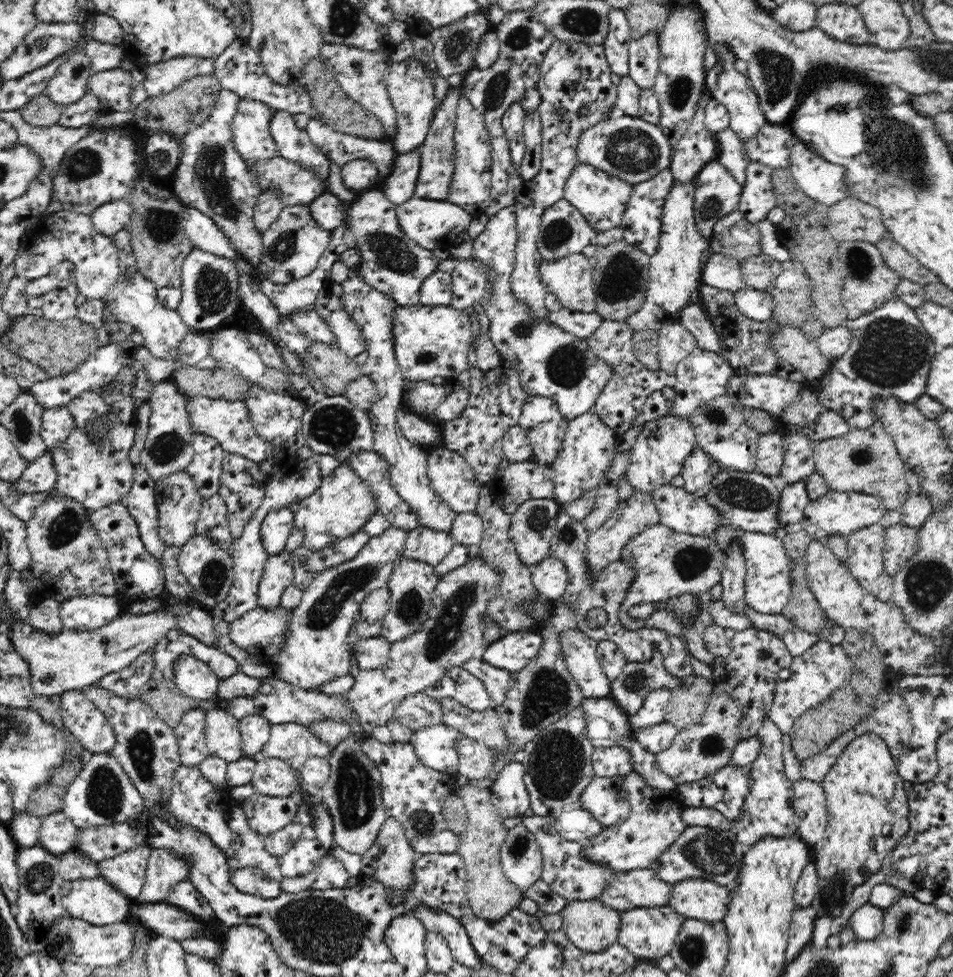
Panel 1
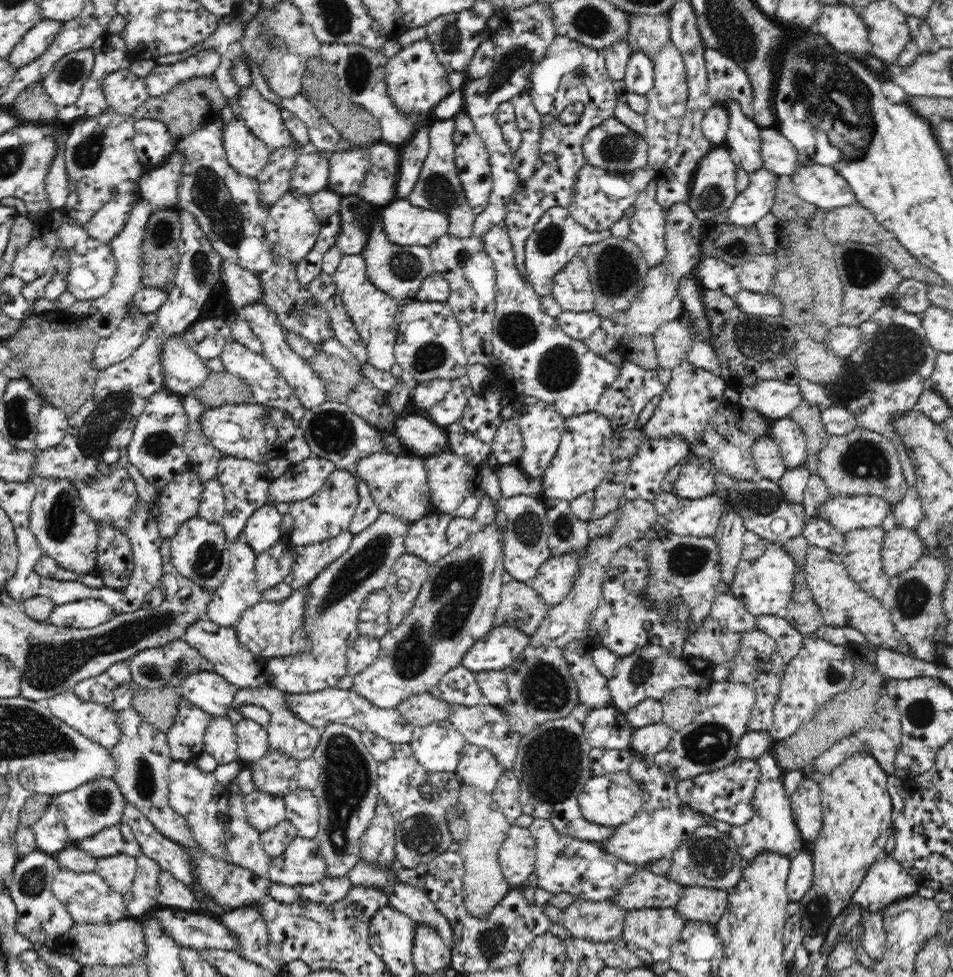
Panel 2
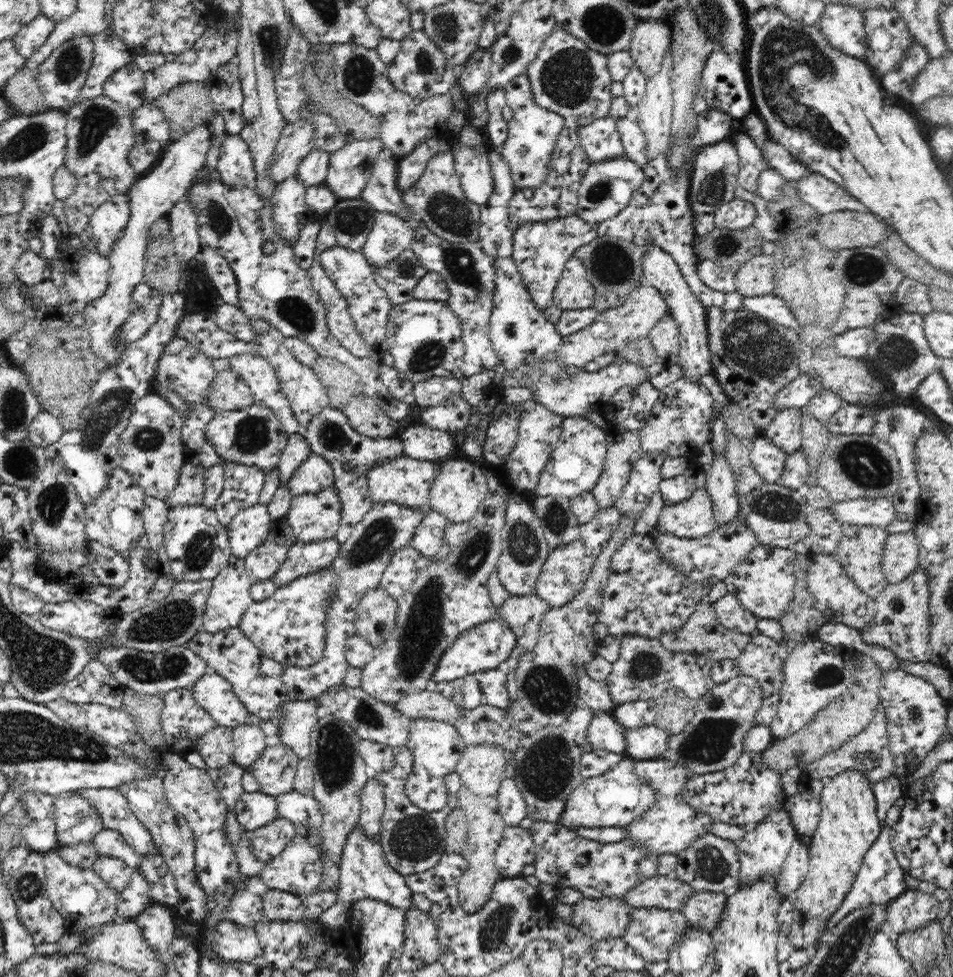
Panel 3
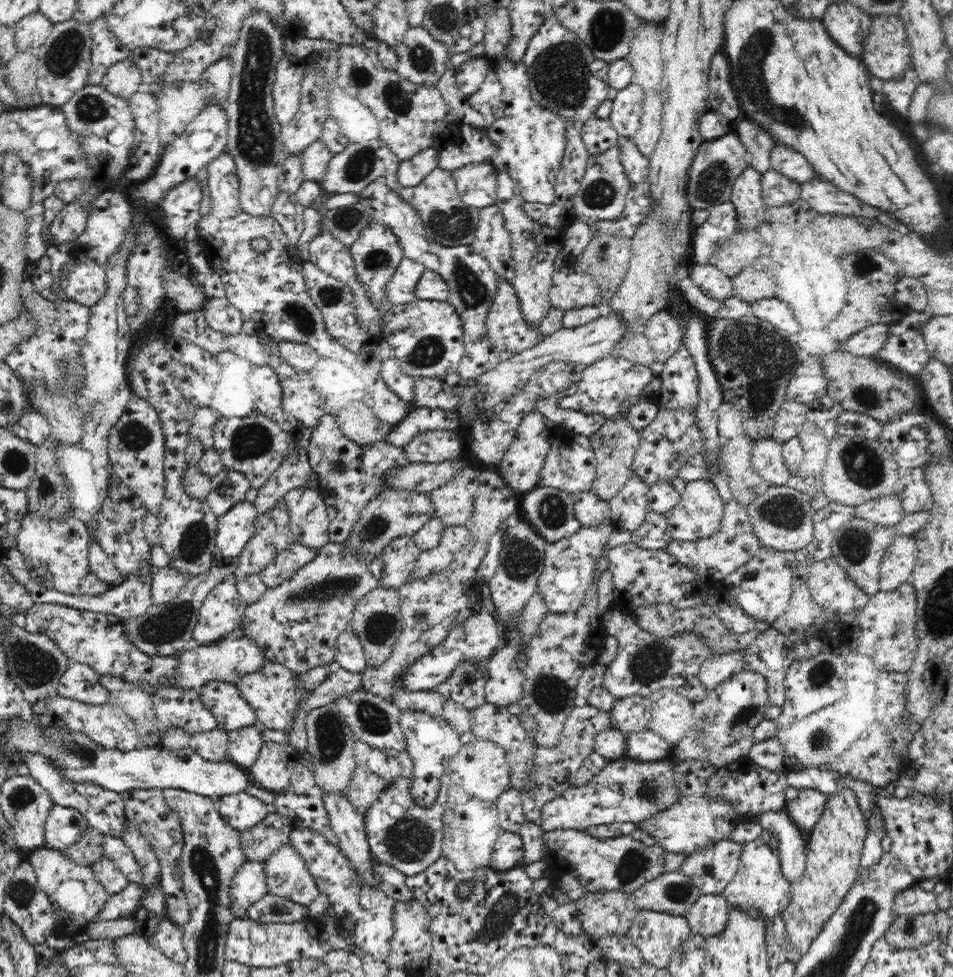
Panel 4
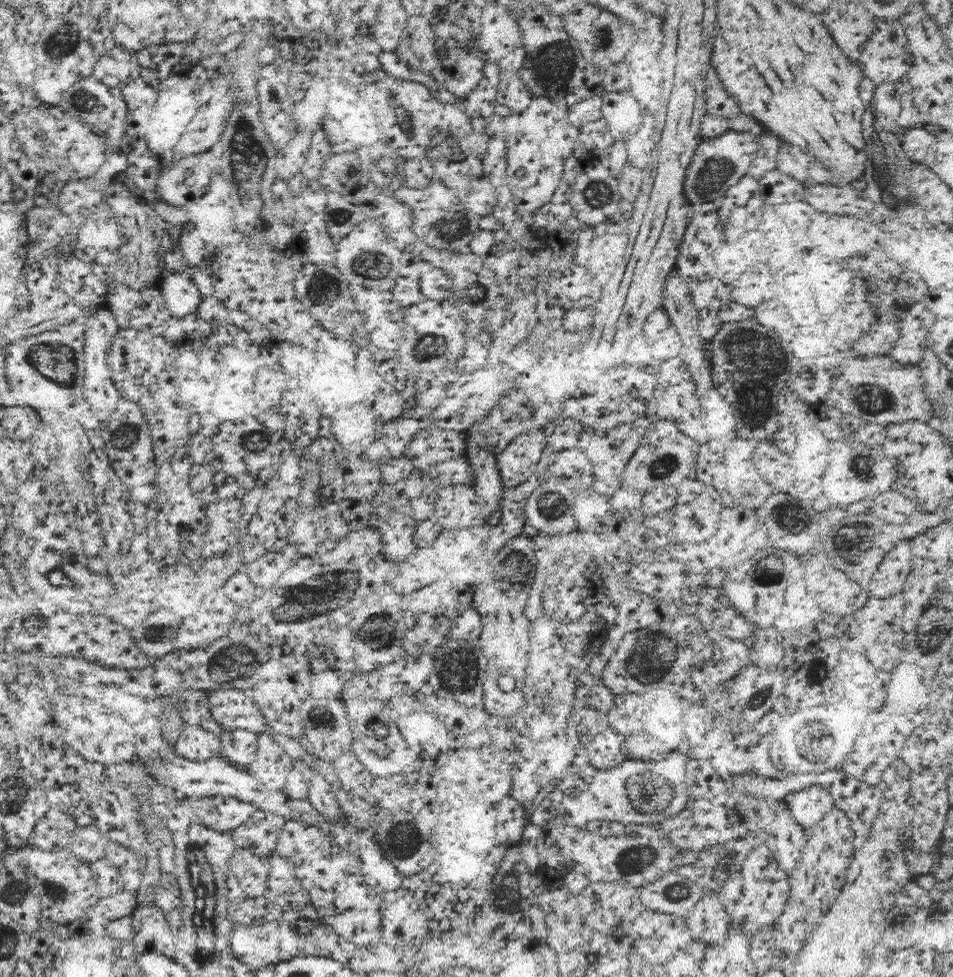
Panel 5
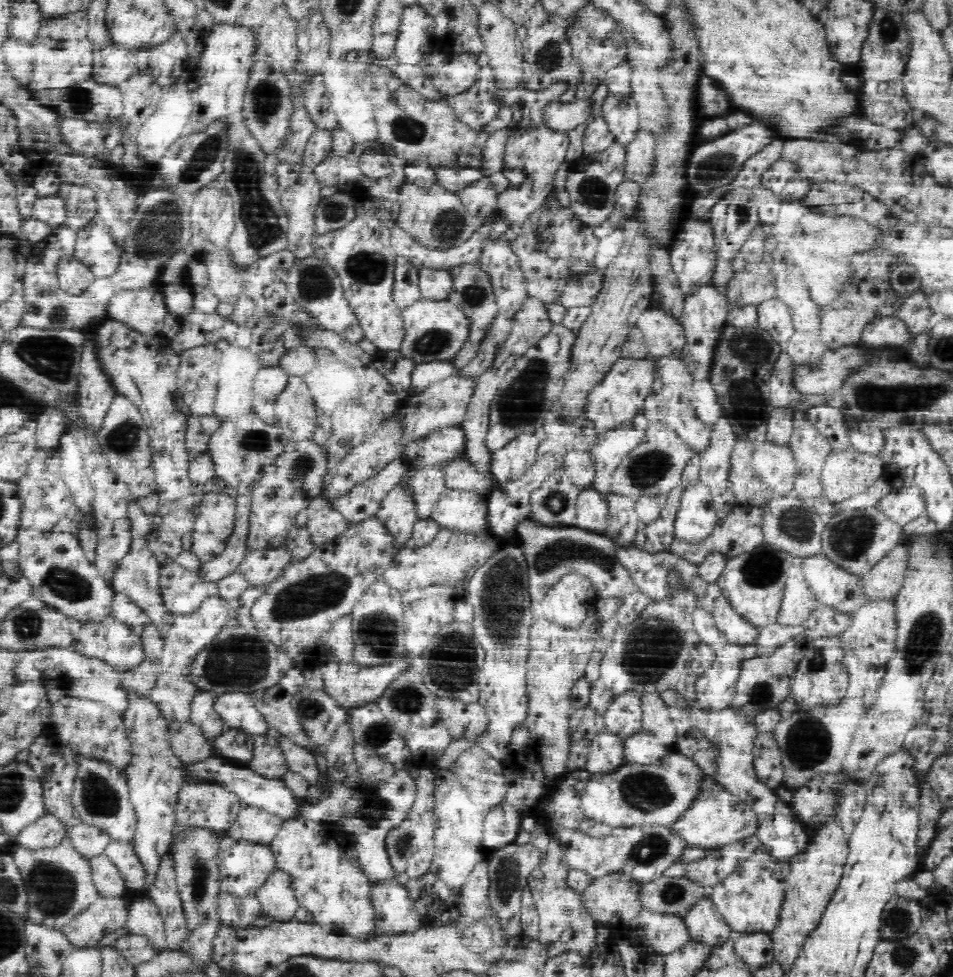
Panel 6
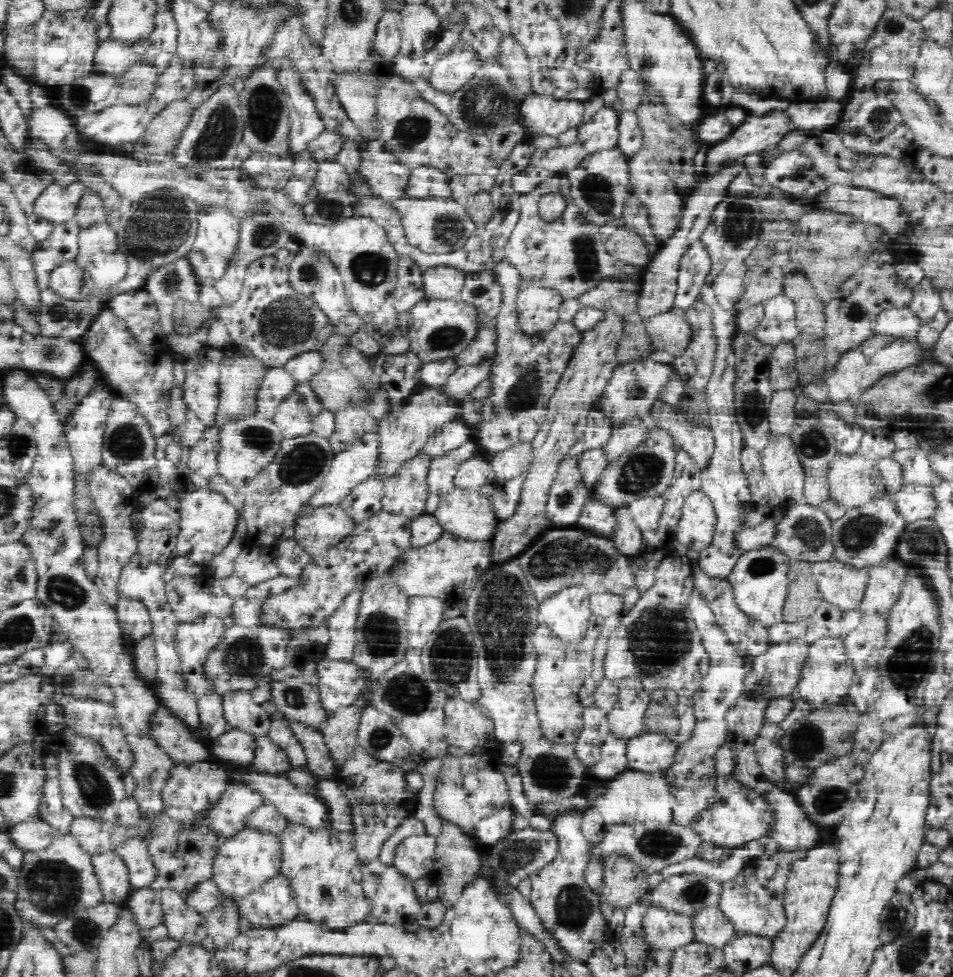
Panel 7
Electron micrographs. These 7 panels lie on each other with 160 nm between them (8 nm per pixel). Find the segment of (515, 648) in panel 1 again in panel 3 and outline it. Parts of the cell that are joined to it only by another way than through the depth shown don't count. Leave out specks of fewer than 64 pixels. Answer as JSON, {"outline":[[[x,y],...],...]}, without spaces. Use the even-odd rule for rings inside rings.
{"outline":[[[496,617],[488,620],[488,622],[476,624],[468,630],[464,630],[464,632],[460,632],[456,636],[456,640],[442,652],[442,656],[436,664],[436,670],[432,672],[429,682],[448,682],[462,676],[474,675],[475,672],[492,670],[510,656],[510,651],[516,644],[516,635],[514,635],[506,621]]]}

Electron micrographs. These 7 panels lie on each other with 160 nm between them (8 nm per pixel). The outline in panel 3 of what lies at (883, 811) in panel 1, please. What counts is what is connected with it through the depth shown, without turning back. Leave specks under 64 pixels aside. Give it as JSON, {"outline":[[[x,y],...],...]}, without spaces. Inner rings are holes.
{"outline":[[[848,769],[836,777],[826,780],[821,791],[821,814],[818,828],[814,830],[809,846],[809,870],[808,876],[798,888],[788,895],[792,903],[793,920],[790,928],[790,943],[795,949],[806,949],[816,945],[821,937],[826,934],[828,922],[838,912],[843,900],[852,888],[854,880],[862,866],[863,859],[870,846],[878,839],[880,834],[880,822],[876,815],[876,800],[869,782],[862,772]]]}

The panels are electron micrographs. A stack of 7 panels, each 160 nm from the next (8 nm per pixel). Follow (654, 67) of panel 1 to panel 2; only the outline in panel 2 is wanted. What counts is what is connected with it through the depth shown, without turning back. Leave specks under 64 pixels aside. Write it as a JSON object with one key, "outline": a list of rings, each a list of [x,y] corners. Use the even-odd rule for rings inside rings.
{"outline":[[[634,50],[625,70],[625,90],[637,95],[645,95],[653,86],[653,61],[642,51]]]}

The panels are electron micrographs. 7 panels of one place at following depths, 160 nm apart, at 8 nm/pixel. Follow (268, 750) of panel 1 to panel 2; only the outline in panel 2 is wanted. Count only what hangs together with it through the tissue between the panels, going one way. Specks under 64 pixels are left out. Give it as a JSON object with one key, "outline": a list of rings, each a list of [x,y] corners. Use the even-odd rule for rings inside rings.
{"outline":[[[254,687],[253,689],[236,689],[233,700],[234,707],[240,708],[246,704],[256,704],[264,707],[270,714],[270,720],[267,730],[269,748],[285,752],[292,758],[296,758],[300,764],[310,762],[314,752],[314,746],[317,744],[319,734],[316,727],[303,722],[301,718],[295,716],[287,703],[287,695],[277,687]]]}

